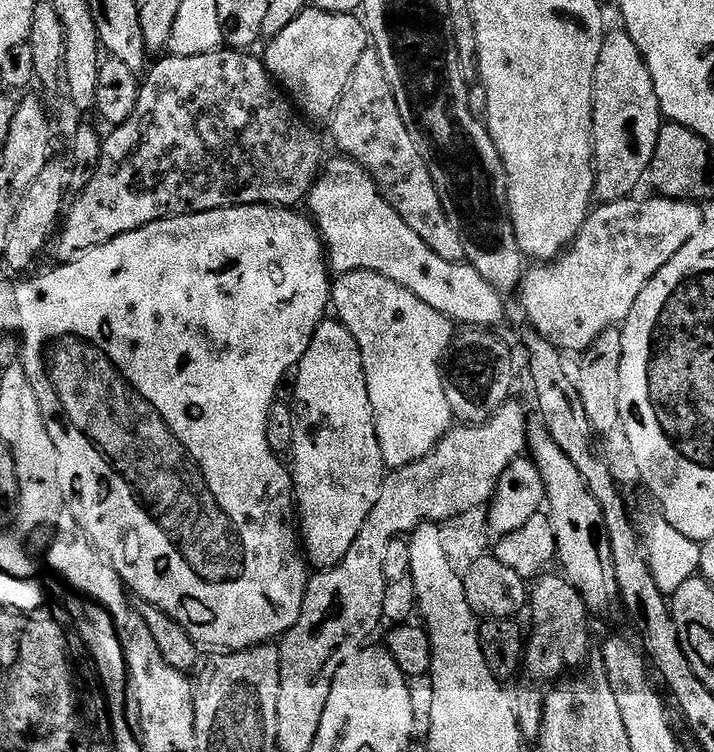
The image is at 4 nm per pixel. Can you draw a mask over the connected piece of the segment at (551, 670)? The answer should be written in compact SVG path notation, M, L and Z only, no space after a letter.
M541 575L530 592L532 633L529 631L526 636L522 668L536 680L556 682L567 673L564 672L567 668L578 667L588 656L590 613L576 587L569 584L563 575L548 575Z

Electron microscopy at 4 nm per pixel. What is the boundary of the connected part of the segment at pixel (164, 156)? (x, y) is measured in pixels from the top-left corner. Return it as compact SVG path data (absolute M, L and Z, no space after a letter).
M217 50L197 56L168 54L147 69L134 114L103 137L100 160L88 176L88 184L63 217L57 261L78 260L91 248L159 220L247 204L292 208L307 197L325 159L320 140L312 133L313 125L302 118L272 79L263 59L248 55L252 54L244 50Z

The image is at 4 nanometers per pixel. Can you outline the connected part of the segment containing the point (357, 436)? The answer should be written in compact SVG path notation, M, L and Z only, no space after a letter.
M336 318L325 319L323 324L318 325L314 338L308 341L308 349L304 351L304 357L301 358L298 367L295 369L295 374L298 378L298 386L296 387L296 399L294 401L294 440L290 453L290 461L292 460L290 471L294 489L294 504L298 509L298 532L302 537L302 551L307 563L313 569L327 570L339 566L342 558L346 558L346 550L350 550L350 546L354 546L354 538L358 538L358 530L362 530L362 522L366 522L374 502L378 502L378 494L380 493L380 487L384 484L386 469L382 458L382 450L378 446L378 434L376 433L376 423L372 417L370 394L368 393L366 374L362 366L362 354L354 334L350 334L347 326L341 324L339 319Z

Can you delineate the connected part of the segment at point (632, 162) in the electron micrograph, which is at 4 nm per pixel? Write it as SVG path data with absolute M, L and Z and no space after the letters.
M609 31L592 83L594 196L600 204L629 199L633 195L632 188L638 187L640 179L649 175L661 127L658 94L654 94L654 82L638 46L634 46L627 32Z

